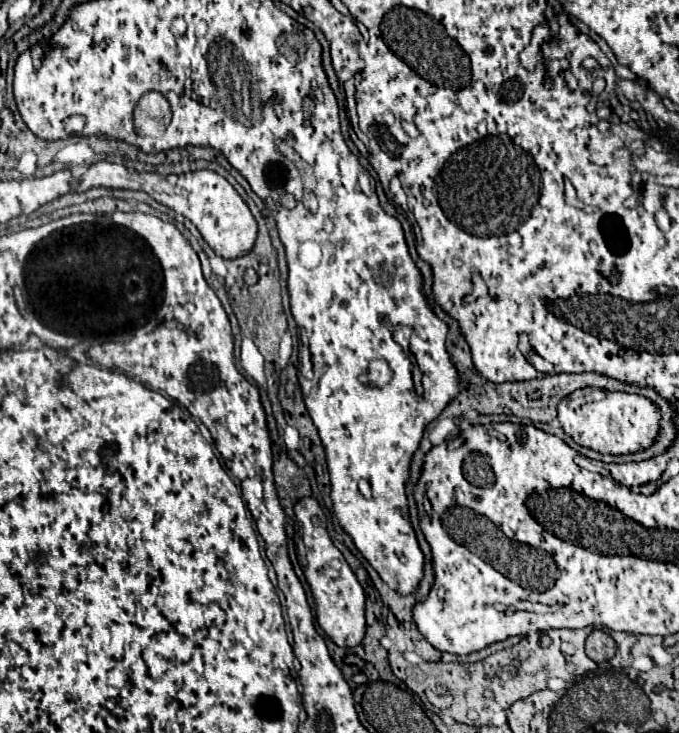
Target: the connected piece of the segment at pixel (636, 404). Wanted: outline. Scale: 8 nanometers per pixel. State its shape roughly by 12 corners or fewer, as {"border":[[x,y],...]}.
{"border":[[595,387],[557,405],[577,445],[649,447],[661,413],[647,397]]}

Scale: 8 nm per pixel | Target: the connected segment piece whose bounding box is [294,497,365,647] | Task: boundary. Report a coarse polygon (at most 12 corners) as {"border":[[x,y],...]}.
{"border":[[313,497],[295,532],[317,623],[339,647],[365,635],[365,591]]}

